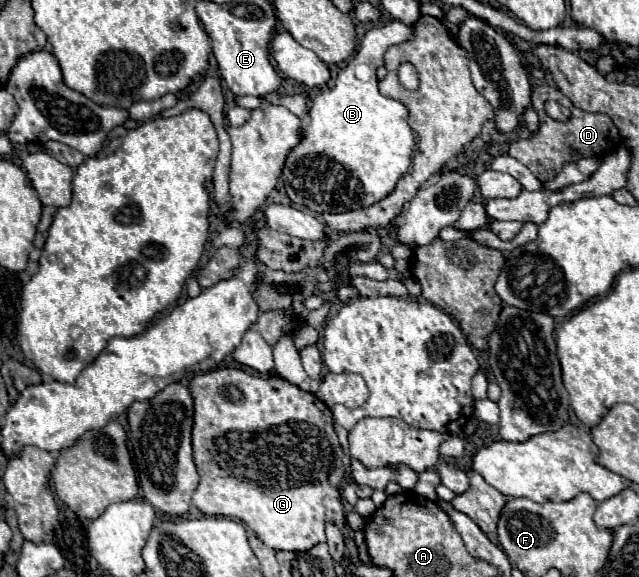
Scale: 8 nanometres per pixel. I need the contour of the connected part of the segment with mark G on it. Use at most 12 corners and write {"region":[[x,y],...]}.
{"region":[[282,376],[188,380],[192,502],[268,548],[344,526],[332,412]]}

